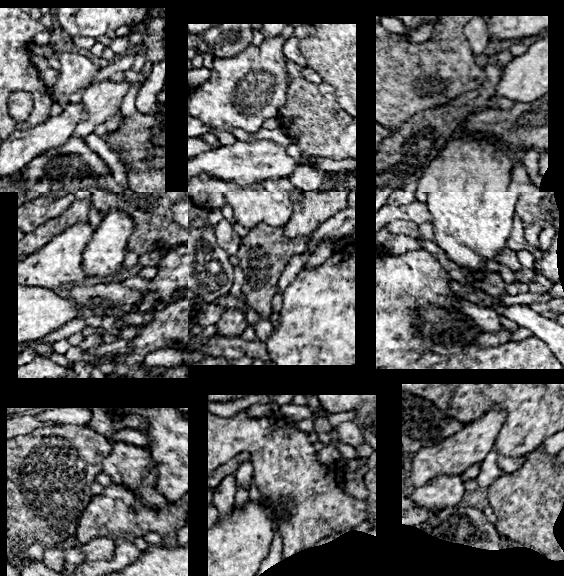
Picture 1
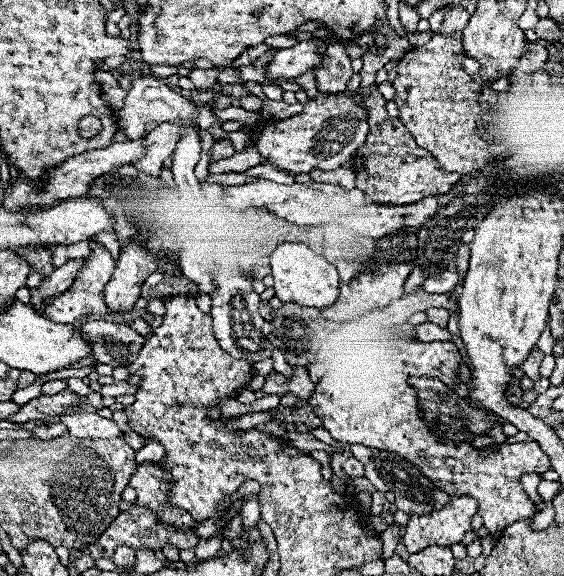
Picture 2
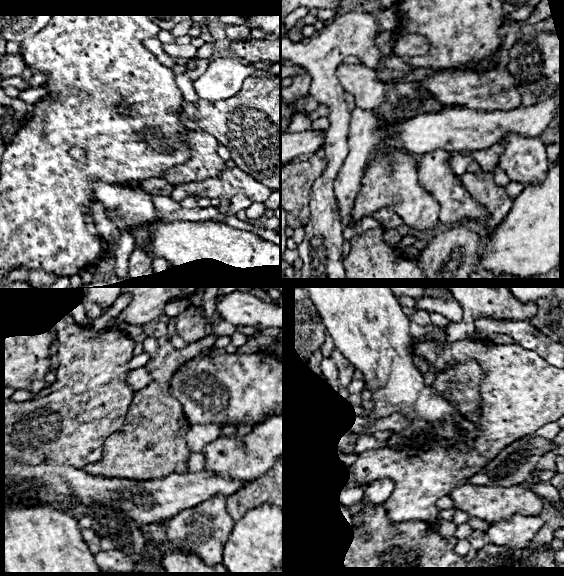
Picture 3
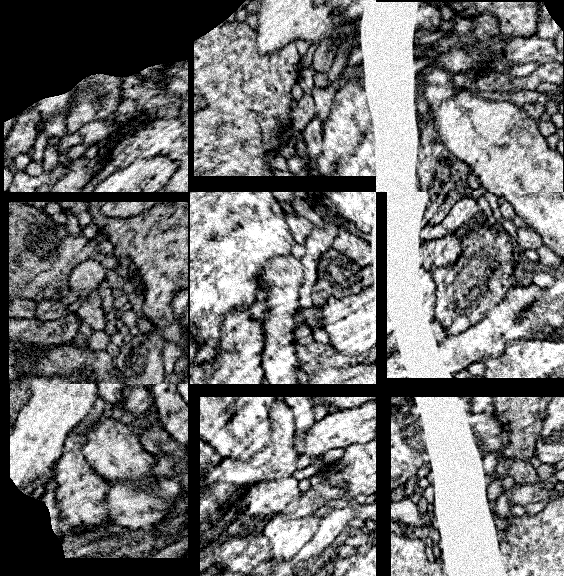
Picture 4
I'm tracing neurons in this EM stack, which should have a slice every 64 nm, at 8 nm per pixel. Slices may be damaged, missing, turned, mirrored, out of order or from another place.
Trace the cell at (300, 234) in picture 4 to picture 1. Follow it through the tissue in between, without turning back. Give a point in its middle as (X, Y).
(232, 323)

